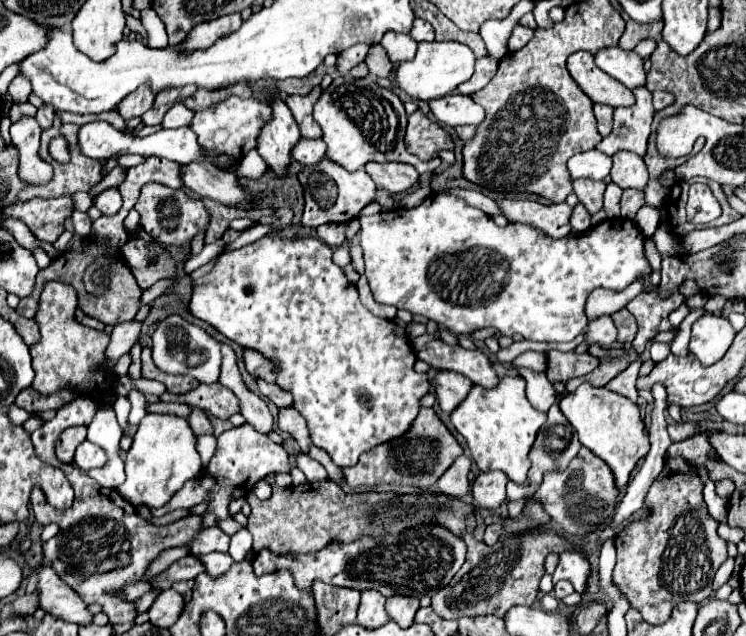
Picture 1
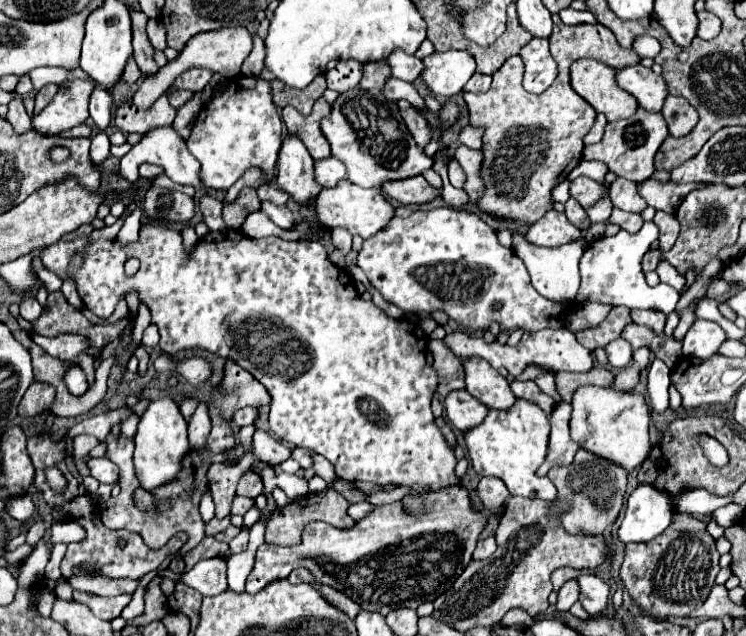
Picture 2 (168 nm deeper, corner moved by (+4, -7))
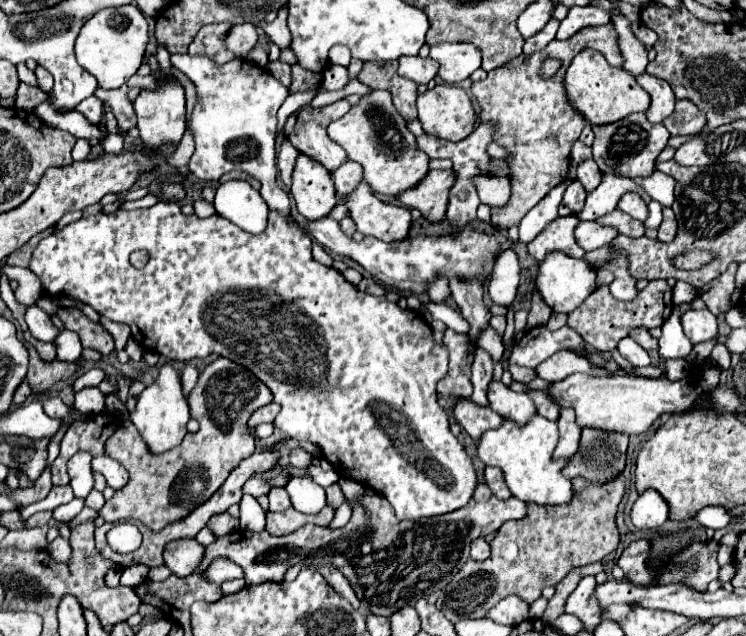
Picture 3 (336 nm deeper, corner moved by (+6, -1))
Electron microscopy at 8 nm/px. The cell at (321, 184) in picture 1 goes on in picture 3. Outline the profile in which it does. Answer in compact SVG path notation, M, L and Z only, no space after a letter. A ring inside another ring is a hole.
M360 182L354 192L344 196L348 216L354 220L356 230L364 236L374 236L384 242L406 238L412 216L404 206L394 206L378 200L366 182Z

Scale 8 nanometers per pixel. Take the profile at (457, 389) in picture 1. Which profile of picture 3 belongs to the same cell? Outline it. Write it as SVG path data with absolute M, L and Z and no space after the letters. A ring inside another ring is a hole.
M458 398L454 402L454 418L474 440L480 440L486 430L496 428L502 422L492 408L480 408L478 404L472 404L470 398Z

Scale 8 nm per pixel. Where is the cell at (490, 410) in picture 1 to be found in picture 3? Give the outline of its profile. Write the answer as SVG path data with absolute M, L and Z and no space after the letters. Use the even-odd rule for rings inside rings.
M540 414L532 416L532 420L528 420L522 426L512 424L512 420L504 418L498 428L482 434L482 438L478 440L476 454L482 464L498 466L504 472L512 496L536 504L566 504L572 498L572 486L570 480L564 478L560 472L566 460L556 462L552 460L556 442L558 442L556 422L550 422Z

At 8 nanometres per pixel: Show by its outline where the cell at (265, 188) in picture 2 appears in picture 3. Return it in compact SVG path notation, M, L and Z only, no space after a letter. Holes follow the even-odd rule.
M284 140L284 144L280 146L280 154L278 154L278 172L280 172L280 180L284 182L284 186L292 182L292 168L294 168L296 156L298 156L298 150L288 140Z

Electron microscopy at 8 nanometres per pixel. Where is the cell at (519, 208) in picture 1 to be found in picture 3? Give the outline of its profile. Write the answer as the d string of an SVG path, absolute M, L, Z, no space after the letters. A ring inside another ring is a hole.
M576 214L558 216L556 220L552 220L532 242L528 242L530 256L534 256L536 260L542 260L546 252L560 250L560 252L566 252L568 256L582 258L584 250L578 246L576 238L574 238L574 230L576 230L578 222L580 222L580 218Z

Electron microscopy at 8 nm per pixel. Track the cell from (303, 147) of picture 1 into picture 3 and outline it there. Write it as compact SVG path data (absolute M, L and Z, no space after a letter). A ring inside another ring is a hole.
M346 160L340 168L336 168L336 172L332 172L332 180L336 186L336 196L338 198L346 196L362 180L362 166L352 162L352 160Z

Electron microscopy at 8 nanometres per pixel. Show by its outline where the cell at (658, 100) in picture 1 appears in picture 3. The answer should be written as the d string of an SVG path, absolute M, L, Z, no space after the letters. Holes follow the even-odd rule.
M678 100L672 116L664 120L664 126L672 136L692 136L698 134L700 128L704 128L706 116L696 108L694 102L690 100Z

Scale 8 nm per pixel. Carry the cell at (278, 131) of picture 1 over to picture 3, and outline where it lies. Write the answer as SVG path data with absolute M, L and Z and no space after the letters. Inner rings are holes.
M302 152L296 158L296 170L292 172L290 192L298 212L306 220L322 218L338 204L330 172L316 164L316 160L312 160L310 156L304 156Z

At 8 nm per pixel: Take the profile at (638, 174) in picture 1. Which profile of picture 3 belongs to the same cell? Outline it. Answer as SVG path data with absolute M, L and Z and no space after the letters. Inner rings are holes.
M626 192L626 196L620 198L618 210L630 214L630 216L636 218L636 220L646 220L646 216L648 216L646 202L644 202L636 192Z

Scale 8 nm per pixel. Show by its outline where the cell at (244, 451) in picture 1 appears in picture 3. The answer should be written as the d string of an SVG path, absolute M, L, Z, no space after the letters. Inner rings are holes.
M308 466L306 470L308 470L308 474L312 476L312 480L314 480L316 484L320 484L322 488L328 488L330 484L334 484L334 482L338 482L338 480L340 480L338 472L334 472L334 470L324 472L320 466Z

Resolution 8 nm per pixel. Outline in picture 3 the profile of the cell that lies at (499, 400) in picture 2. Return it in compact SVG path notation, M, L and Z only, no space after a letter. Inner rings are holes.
M492 380L488 386L488 406L500 416L510 418L518 424L524 424L536 414L536 408L526 394L514 392L500 380Z

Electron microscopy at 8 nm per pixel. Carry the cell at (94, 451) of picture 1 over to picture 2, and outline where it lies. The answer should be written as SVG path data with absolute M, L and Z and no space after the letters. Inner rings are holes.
M106 456L104 458L92 458L88 462L90 474L104 484L114 484L118 480L118 466L114 462L110 462Z

